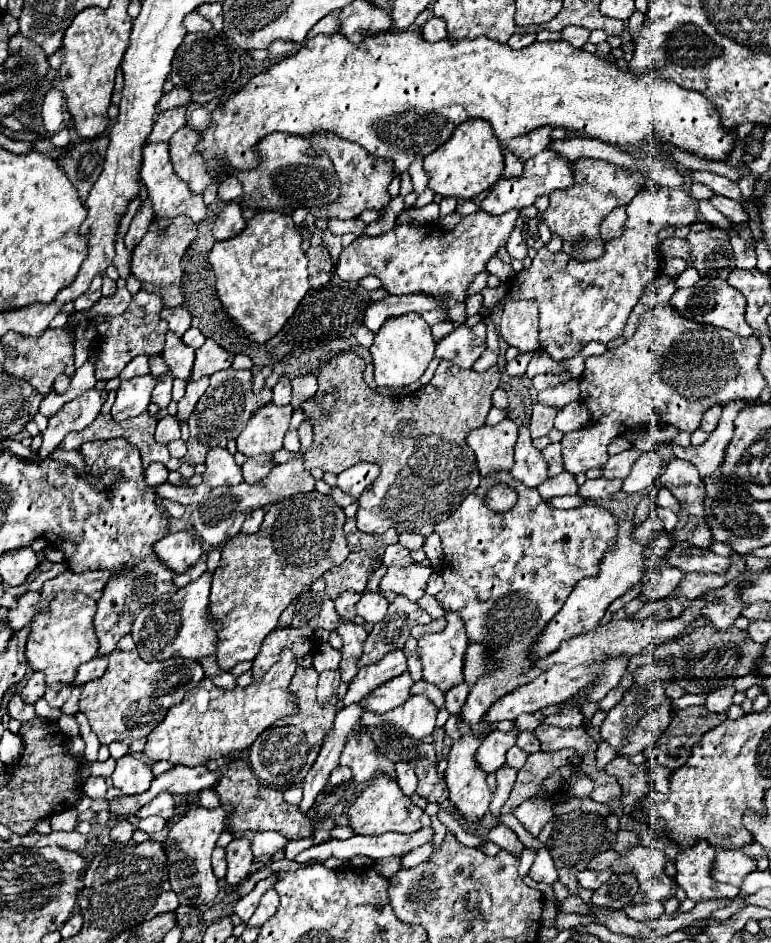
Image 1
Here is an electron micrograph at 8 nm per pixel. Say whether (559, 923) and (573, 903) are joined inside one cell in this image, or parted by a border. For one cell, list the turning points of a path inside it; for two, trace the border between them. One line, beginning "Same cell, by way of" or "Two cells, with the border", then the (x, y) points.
Two cells, with the border (559, 910), (565, 911), (566, 913), (580, 915), (592, 913)

